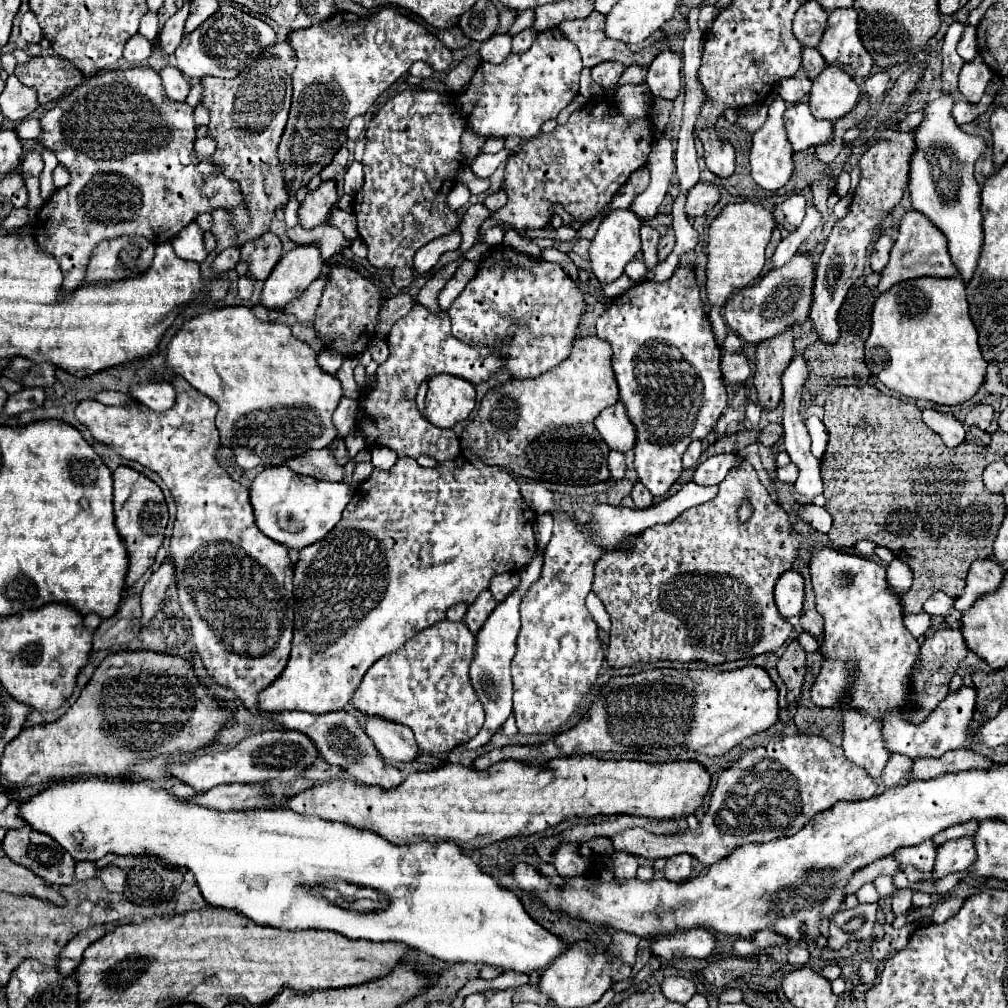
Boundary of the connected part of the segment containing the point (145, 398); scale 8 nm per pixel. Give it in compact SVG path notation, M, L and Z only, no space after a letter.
M140 382L140 384L132 384L128 394L146 404L148 408L152 408L154 412L164 412L168 408L172 408L174 404L174 388L168 382Z

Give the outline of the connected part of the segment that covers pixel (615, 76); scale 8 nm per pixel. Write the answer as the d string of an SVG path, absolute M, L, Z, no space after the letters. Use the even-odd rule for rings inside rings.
M604 62L594 66L592 72L592 80L599 84L603 90L614 88L621 77L626 66L620 62Z

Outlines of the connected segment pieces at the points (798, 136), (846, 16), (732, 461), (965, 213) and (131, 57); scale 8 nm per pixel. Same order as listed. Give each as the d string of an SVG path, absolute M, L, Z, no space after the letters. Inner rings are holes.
M792 104L786 110L786 130L794 152L804 152L834 140L834 128L828 120L818 120L810 114L808 104Z
M854 8L830 12L818 52L824 56L826 64L840 66L852 78L866 78L872 72L874 62L860 42L858 26L852 26L852 22L856 22Z
M718 454L710 456L704 460L696 472L694 472L694 482L700 486L710 486L710 484L720 484L732 468L738 468L742 464L742 456L738 454Z
M944 96L944 102L936 102L936 106L924 106L924 118L922 122L914 128L914 154L910 158L910 198L912 206L918 212L924 212L948 238L948 248L950 256L962 276L962 280L970 280L970 276L976 270L978 256L982 250L982 212L980 212L980 186L974 180L974 162L982 156L984 152L984 140L980 136L968 136L960 130L960 126L952 118L952 106L954 106L954 96Z
M134 34L134 36L126 42L124 58L126 58L130 64L144 64L150 54L152 54L152 42L146 40L144 36Z

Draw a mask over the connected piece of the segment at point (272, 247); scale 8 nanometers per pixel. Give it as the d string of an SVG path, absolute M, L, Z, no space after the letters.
M270 230L258 236L254 242L246 242L242 246L242 260L250 262L248 274L254 280L266 280L272 272L272 268L278 264L282 256L282 244L276 234Z

